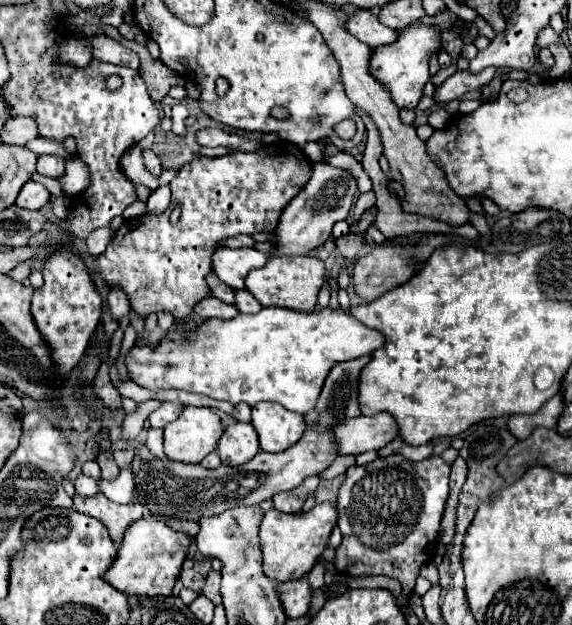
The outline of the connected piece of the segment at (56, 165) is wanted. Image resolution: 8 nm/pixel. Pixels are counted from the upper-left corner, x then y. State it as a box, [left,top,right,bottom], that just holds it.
[36,155,64,179]

